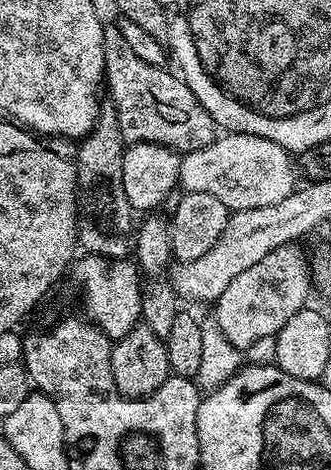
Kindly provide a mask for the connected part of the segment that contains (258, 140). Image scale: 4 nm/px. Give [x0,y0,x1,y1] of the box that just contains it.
[179,132,298,212]

